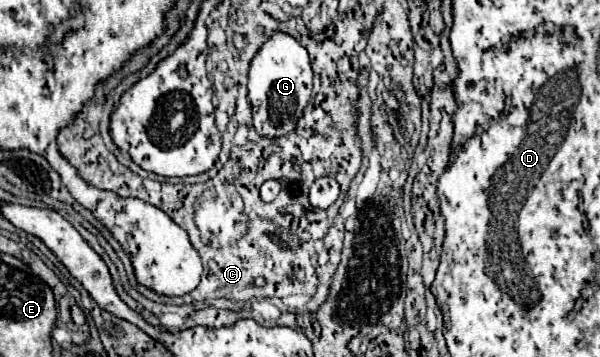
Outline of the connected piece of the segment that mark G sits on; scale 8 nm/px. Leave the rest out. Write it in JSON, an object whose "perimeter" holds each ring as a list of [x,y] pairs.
{"perimeter":[[[274,32],[258,50],[250,64],[248,98],[252,102],[254,128],[264,136],[284,136],[296,128],[296,122],[310,100],[312,64],[306,48],[286,32]]]}

